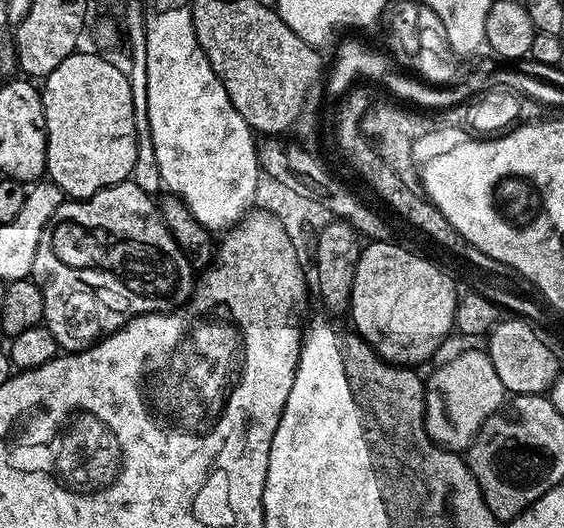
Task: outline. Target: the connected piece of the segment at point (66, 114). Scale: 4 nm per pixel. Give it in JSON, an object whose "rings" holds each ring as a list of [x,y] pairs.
{"rings":[[[76,51],[72,55],[68,55],[68,59],[64,59],[64,63],[60,63],[60,67],[56,67],[56,71],[52,71],[41,82],[40,92],[42,94],[42,110],[44,111],[44,119],[46,120],[46,171],[45,176],[48,181],[60,187],[67,198],[75,201],[87,201],[92,195],[96,195],[102,189],[111,189],[114,185],[118,185],[121,181],[131,180],[134,164],[137,159],[138,151],[138,131],[136,119],[133,111],[132,87],[130,86],[130,78],[125,72],[122,73],[109,61],[106,57],[101,57],[98,53],[82,53]]]}

